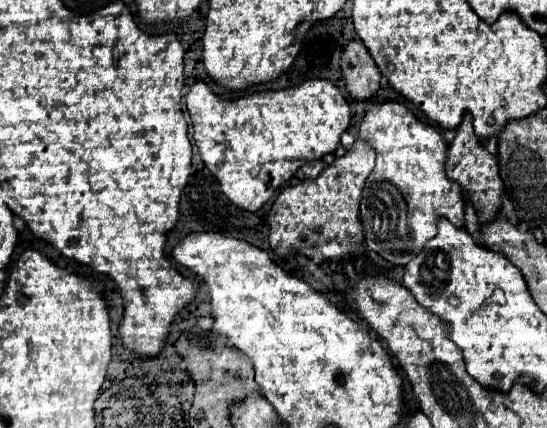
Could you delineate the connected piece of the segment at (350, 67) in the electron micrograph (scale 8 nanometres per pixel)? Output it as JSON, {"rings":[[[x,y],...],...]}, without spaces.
{"rings":[[[351,39],[341,57],[341,73],[353,99],[369,99],[379,89],[381,73],[361,39]]]}

